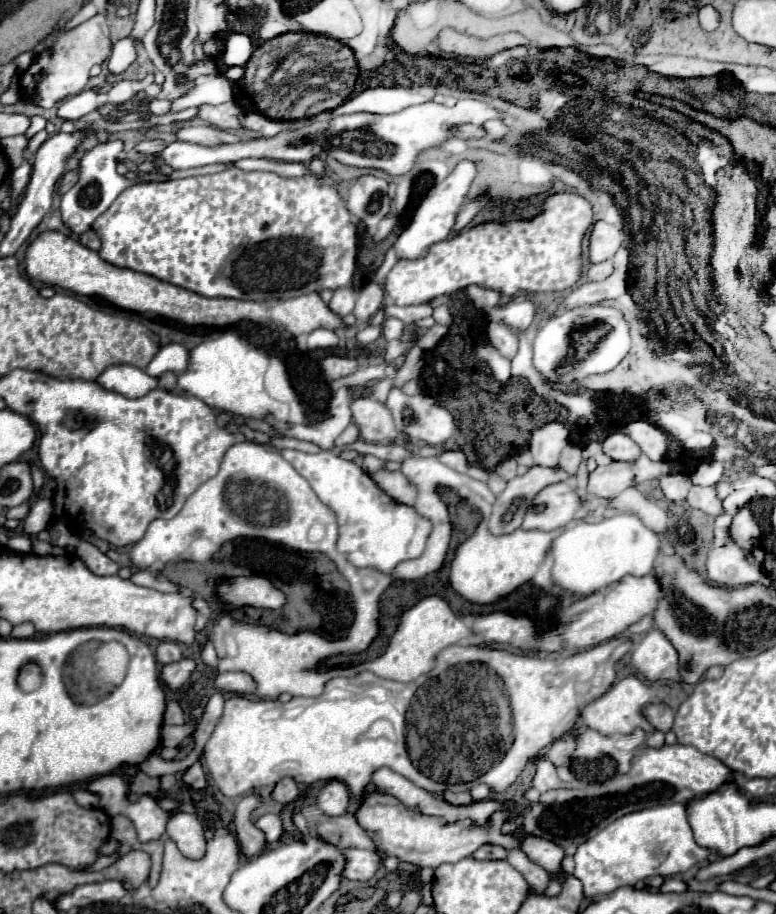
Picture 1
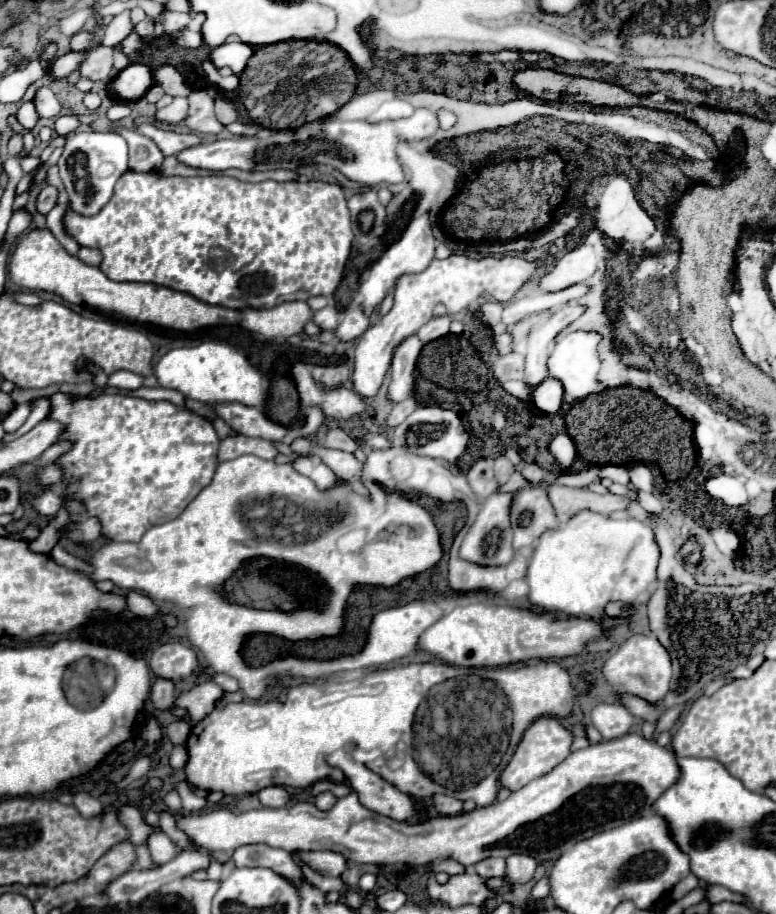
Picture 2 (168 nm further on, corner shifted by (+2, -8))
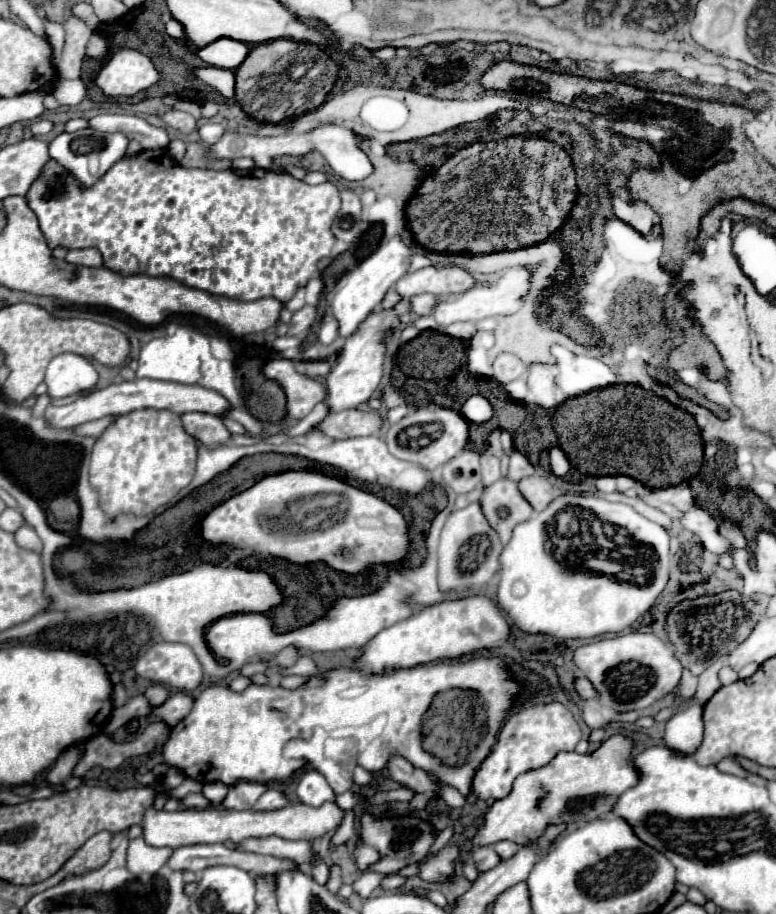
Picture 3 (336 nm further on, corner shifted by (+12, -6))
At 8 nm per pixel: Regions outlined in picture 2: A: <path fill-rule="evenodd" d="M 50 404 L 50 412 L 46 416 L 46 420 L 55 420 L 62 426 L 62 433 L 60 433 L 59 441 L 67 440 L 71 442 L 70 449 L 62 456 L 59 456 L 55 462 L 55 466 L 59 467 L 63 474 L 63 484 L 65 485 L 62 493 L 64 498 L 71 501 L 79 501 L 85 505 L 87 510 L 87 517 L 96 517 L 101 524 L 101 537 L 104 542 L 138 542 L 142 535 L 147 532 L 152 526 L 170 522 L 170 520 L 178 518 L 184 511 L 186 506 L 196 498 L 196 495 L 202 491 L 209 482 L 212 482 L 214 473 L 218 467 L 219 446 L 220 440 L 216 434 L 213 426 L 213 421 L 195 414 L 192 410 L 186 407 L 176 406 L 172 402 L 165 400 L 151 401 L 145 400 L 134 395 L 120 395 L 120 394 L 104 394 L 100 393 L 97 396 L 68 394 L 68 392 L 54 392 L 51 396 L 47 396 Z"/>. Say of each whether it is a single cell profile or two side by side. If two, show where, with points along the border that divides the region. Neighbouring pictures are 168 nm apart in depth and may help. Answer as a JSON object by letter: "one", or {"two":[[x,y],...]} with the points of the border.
{"A":"one"}

